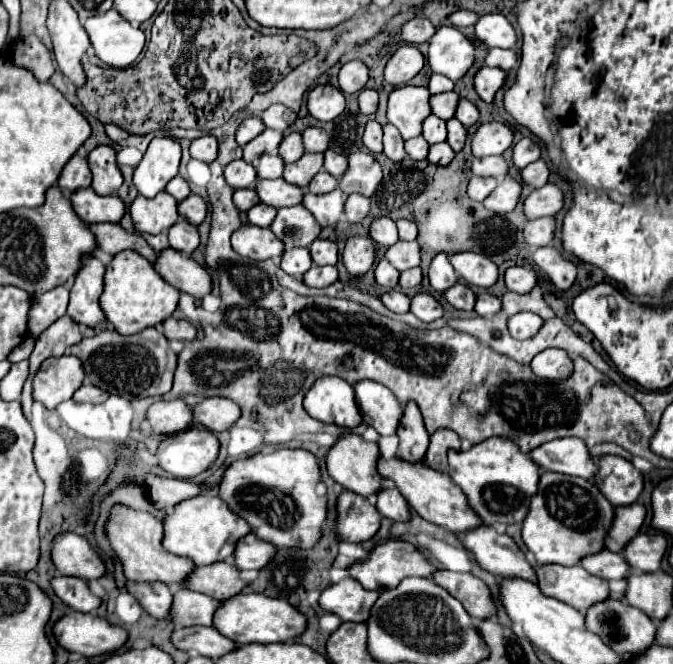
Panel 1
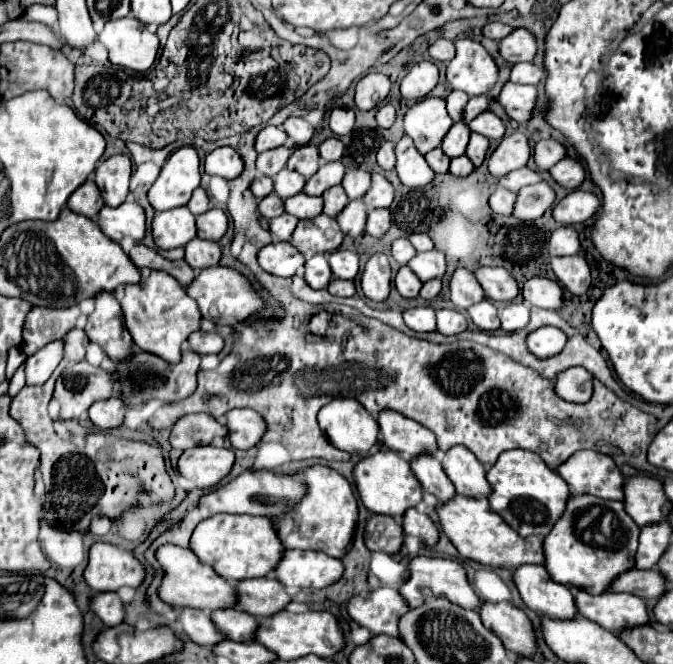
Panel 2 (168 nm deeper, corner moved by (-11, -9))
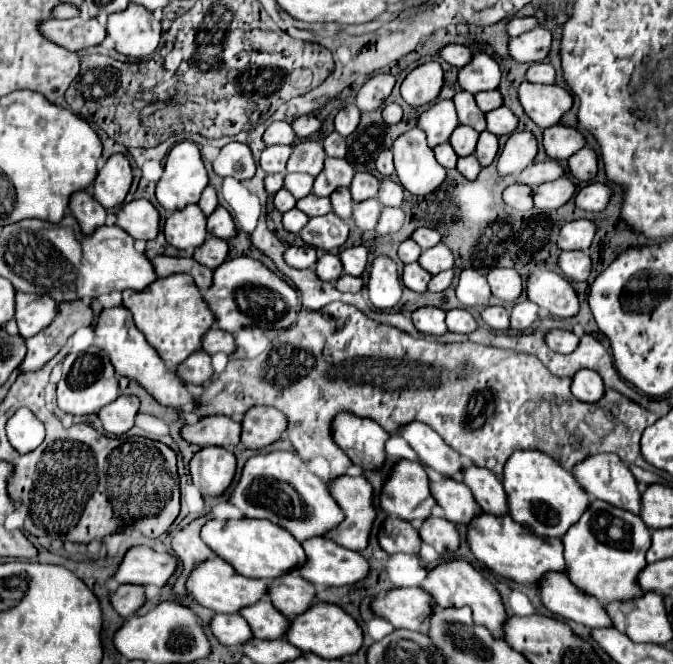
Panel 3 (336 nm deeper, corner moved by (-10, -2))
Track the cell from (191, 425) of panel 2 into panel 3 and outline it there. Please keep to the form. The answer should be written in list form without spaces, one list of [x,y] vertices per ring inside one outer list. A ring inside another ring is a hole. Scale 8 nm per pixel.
[[[202,416],[196,424],[184,424],[180,436],[196,446],[236,446],[240,442],[240,424],[226,416]]]

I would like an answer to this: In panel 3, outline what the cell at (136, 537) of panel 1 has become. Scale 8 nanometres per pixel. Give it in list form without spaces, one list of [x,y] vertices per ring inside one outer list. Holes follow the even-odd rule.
[[[212,558],[212,560],[204,560],[204,562],[196,564],[186,580],[186,592],[200,606],[206,606],[206,608],[210,608],[214,612],[222,612],[222,614],[234,614],[240,608],[258,602],[260,598],[266,596],[266,588],[268,588],[268,580],[252,580],[246,576],[240,576],[222,558]]]

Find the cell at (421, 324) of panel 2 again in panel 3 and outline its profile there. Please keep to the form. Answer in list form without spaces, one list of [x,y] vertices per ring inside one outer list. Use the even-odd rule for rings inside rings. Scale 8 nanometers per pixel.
[[[422,306],[412,312],[412,322],[416,330],[420,330],[422,334],[434,334],[434,336],[446,334],[448,328],[444,324],[444,318],[446,318],[446,312],[434,306]]]

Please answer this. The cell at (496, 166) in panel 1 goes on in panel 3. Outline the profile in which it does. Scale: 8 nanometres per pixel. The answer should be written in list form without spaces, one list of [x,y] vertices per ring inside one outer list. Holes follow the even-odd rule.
[[[546,160],[546,162],[534,162],[530,164],[526,170],[522,170],[516,176],[516,182],[520,184],[528,184],[528,186],[536,186],[542,182],[550,182],[550,180],[558,180],[562,176],[562,168],[558,166],[558,162],[554,160]]]

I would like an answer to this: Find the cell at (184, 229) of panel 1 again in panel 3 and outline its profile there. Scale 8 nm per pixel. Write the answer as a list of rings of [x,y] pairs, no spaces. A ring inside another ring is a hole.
[[[208,236],[204,240],[204,244],[194,250],[194,260],[208,266],[210,270],[218,268],[226,260],[226,256],[228,256],[226,240],[220,240],[220,238],[214,238],[214,236]]]

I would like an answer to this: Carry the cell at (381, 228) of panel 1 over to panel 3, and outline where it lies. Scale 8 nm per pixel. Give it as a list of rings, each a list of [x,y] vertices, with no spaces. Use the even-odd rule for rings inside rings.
[[[408,238],[408,240],[404,240],[402,244],[400,244],[400,248],[398,248],[398,258],[404,262],[404,264],[410,264],[410,262],[416,262],[418,260],[418,256],[420,256],[420,248],[418,248],[418,244],[412,240],[412,238]]]

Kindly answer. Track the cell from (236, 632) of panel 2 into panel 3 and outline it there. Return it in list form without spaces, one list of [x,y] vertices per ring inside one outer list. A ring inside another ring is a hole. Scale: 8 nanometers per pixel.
[[[262,598],[262,602],[256,602],[254,606],[242,608],[238,614],[250,624],[252,636],[262,640],[274,640],[282,636],[290,624],[290,620],[284,618],[268,598]]]

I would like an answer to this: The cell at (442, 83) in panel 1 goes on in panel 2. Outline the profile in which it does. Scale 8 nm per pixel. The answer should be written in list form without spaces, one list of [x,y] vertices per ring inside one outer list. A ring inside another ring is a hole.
[[[451,91],[449,93],[449,97],[447,97],[447,111],[449,111],[449,115],[451,115],[451,119],[455,123],[461,123],[463,109],[465,109],[467,101],[469,101],[469,95],[463,93],[463,91]]]

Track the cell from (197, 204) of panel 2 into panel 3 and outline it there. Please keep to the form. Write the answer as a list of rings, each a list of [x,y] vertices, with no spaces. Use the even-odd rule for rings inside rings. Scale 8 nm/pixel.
[[[206,186],[206,188],[204,188],[198,206],[200,206],[200,210],[202,210],[206,216],[210,216],[210,214],[214,212],[214,208],[218,206],[218,198],[216,198],[216,190],[214,190],[212,186]]]

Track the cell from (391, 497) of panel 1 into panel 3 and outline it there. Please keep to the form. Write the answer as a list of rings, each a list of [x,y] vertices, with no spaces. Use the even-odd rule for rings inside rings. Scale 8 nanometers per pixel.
[[[436,516],[426,518],[422,522],[422,526],[418,528],[418,534],[426,544],[434,546],[438,554],[454,552],[460,544],[460,536],[458,536],[456,526],[446,518],[436,518]]]

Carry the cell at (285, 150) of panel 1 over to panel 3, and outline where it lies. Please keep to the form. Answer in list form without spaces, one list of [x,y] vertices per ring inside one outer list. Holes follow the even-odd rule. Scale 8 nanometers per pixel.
[[[302,140],[292,146],[292,156],[288,160],[288,172],[304,172],[310,176],[318,176],[324,166],[326,152],[320,142]]]

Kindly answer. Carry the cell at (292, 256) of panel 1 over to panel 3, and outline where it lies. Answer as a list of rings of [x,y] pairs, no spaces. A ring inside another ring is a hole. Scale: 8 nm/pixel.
[[[320,252],[314,272],[316,272],[318,278],[324,280],[324,282],[336,282],[336,280],[344,274],[338,254],[332,254],[332,252]]]

